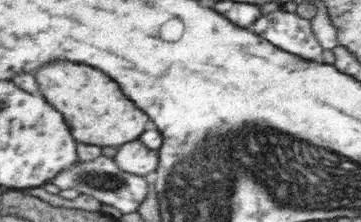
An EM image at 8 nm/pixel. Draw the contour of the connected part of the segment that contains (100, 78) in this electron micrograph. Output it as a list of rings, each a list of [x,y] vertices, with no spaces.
[[[53,62],[51,66],[41,68],[35,76],[48,102],[69,118],[69,126],[73,126],[73,136],[79,144],[120,147],[140,140],[141,134],[147,130],[149,116],[139,110],[135,102],[121,92],[119,84],[101,70],[73,62]]]

